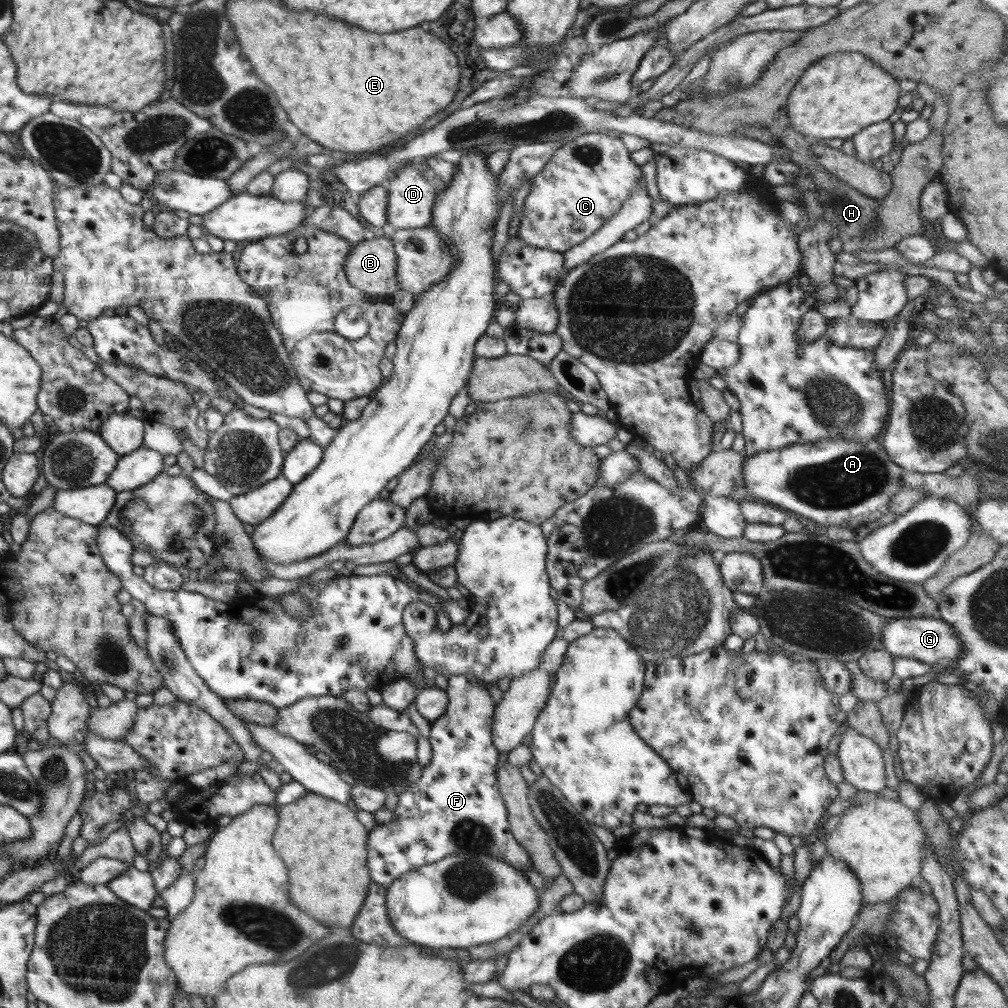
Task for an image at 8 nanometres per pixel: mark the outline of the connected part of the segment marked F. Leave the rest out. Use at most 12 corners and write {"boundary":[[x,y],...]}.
{"boundary":[[448,677],[430,764],[368,834],[371,882],[451,854],[532,864],[510,834],[496,705]]}

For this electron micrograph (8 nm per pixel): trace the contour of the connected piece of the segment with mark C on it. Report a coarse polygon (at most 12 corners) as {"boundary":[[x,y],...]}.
{"boundary":[[580,135],[530,179],[517,236],[563,254],[631,197],[619,138]]}

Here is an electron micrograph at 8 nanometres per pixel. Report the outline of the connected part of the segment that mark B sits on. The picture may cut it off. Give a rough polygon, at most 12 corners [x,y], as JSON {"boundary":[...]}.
{"boundary":[[389,238],[356,243],[348,283],[372,299],[400,291]]}

